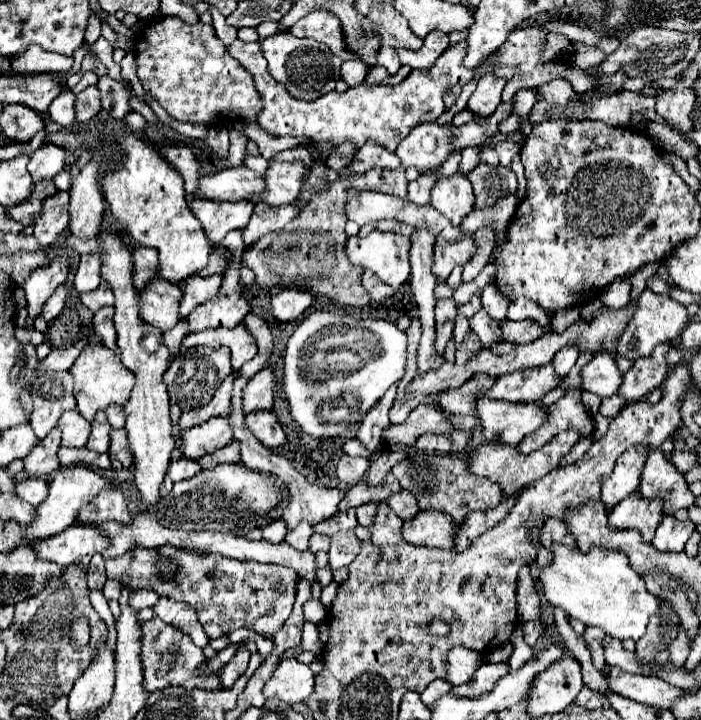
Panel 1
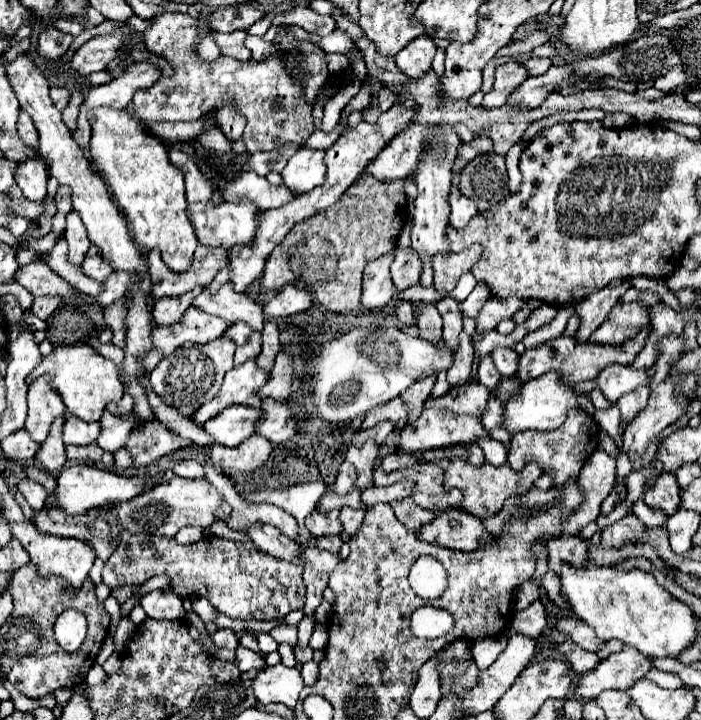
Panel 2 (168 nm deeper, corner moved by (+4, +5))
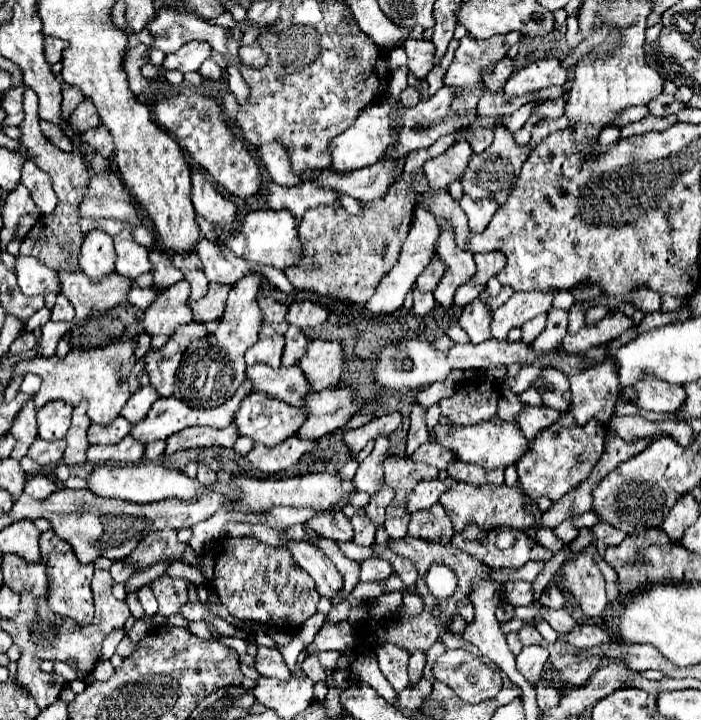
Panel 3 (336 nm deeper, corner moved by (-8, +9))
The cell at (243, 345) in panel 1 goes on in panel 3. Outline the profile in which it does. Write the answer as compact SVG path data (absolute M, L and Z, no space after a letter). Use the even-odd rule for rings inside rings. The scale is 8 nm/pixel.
M264 326L260 340L248 348L246 352L246 364L268 364L278 368L282 364L282 352L284 352L284 336L280 336L272 326Z

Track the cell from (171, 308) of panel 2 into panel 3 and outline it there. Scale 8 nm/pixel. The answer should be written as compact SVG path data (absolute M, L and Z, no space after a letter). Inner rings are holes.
M210 282L208 294L196 302L190 302L192 312L194 312L194 320L196 322L212 322L212 320L220 320L224 310L226 310L226 298L230 292L230 284L222 286L222 284L214 284Z

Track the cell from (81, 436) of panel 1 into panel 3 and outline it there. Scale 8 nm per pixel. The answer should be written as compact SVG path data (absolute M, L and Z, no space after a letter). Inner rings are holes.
M116 418L116 422L112 422L110 426L100 426L100 424L92 424L88 430L88 442L90 444L116 444L120 442L124 436L128 436L132 430L132 424L126 418Z

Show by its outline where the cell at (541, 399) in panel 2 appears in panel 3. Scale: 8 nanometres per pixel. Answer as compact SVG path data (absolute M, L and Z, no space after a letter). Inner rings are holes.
M602 362L592 370L584 370L584 374L576 374L576 378L570 378L570 390L574 396L570 414L580 426L590 418L606 424L614 416L614 406L622 390L614 362Z

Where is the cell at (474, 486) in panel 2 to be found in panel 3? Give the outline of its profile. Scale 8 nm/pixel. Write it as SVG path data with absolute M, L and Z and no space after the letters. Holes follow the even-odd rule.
M452 484L448 492L440 496L440 504L446 510L446 514L452 518L452 526L456 534L462 534L468 524L476 524L482 532L490 532L494 528L516 528L516 530L526 530L534 524L534 518L524 510L522 506L524 492L520 488L508 488L502 484L500 488L496 486L484 486L484 488L474 488L468 484Z

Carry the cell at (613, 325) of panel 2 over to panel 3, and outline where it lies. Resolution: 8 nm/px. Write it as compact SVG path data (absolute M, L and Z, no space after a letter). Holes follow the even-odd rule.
M612 314L602 318L594 326L584 326L576 334L566 334L562 338L562 348L568 352L586 352L592 346L602 346L632 328L632 318L624 314Z

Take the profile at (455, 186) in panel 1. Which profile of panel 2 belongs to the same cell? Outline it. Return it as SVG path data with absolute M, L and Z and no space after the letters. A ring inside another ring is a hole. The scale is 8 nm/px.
M452 186L450 194L448 194L448 202L450 202L450 226L454 228L464 228L468 224L470 218L474 218L478 214L476 202L472 202L472 198L466 198L456 186Z

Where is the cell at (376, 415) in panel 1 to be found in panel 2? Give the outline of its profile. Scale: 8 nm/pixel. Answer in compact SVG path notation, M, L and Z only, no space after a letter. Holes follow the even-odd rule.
M368 438L364 444L350 444L348 452L346 452L346 460L352 462L358 470L358 480L356 486L360 490L372 486L372 470L374 470L374 462L378 458L378 446L372 438Z

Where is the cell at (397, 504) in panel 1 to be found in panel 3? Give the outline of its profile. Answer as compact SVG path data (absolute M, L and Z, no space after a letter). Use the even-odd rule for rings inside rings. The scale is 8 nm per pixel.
M436 504L432 510L416 512L410 518L410 536L422 538L436 544L450 544L454 530L448 514L444 514L444 508Z

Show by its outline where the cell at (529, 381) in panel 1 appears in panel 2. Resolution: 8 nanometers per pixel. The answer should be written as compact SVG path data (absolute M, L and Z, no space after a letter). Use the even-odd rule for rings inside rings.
M648 326L648 330L644 334L640 334L640 338L632 338L632 342L626 342L624 346L618 346L618 348L616 346L600 346L600 344L592 344L592 342L576 342L570 336L554 338L550 342L544 342L542 346L528 348L524 354L520 354L516 380L518 382L528 382L530 378L538 378L544 372L552 372L552 370L556 370L560 374L560 380L564 384L594 380L594 376L608 364L632 364L634 356L644 346L644 340L646 340L648 332L650 332L650 326Z

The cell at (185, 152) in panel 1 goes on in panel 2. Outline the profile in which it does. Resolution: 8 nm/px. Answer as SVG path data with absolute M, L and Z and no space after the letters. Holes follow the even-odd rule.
M172 148L170 150L170 162L180 168L180 172L184 174L184 182L186 182L186 198L188 202L210 202L212 196L212 186L210 182L204 178L204 174L198 170L198 166L194 164L194 160Z

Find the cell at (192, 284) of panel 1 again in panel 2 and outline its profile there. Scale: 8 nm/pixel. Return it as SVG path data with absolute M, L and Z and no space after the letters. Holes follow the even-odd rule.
M232 282L222 284L218 292L210 292L208 286L202 288L192 304L208 314L224 318L230 326L236 322L248 322L258 332L264 326L263 306L250 300L246 294L236 292Z

